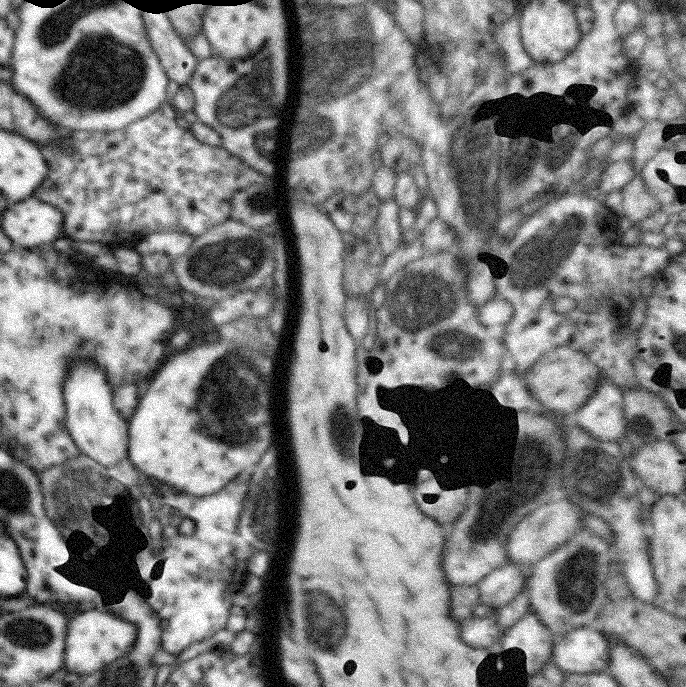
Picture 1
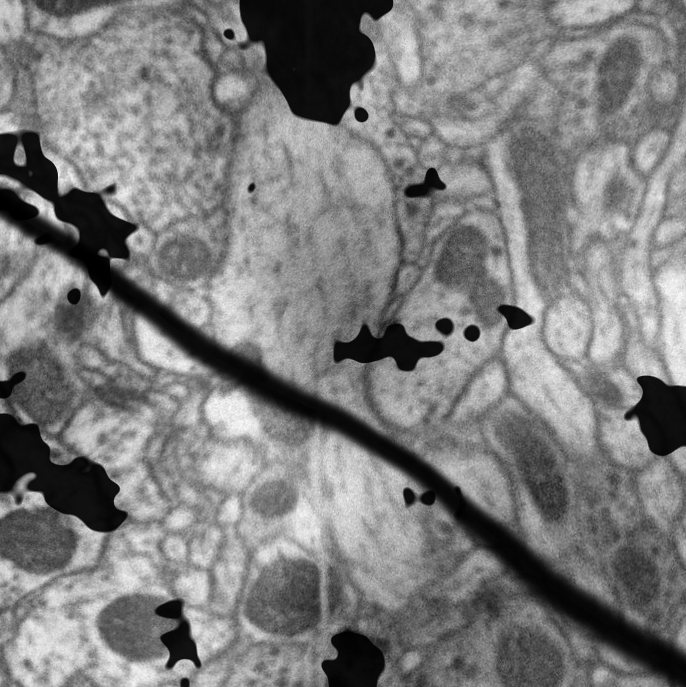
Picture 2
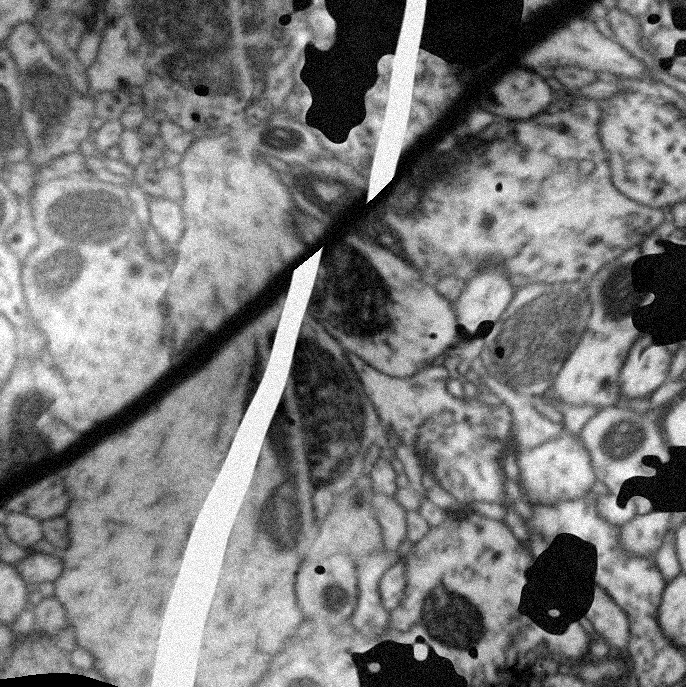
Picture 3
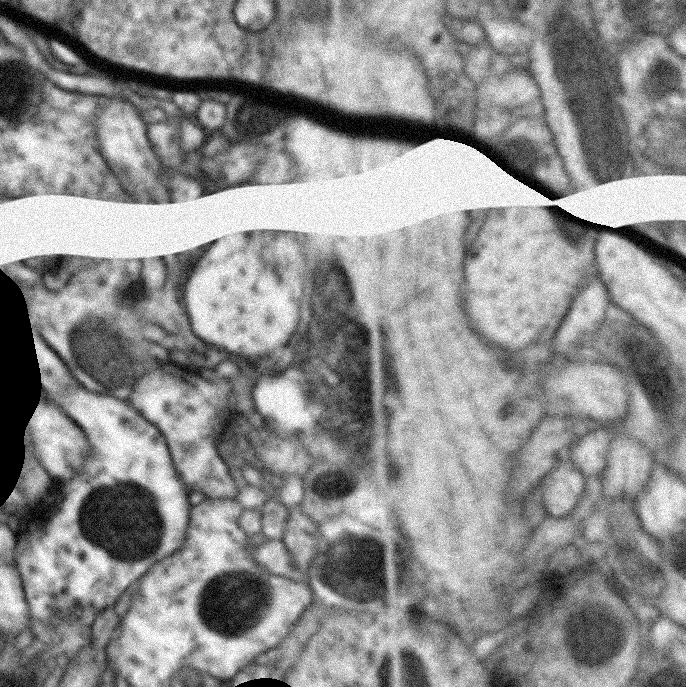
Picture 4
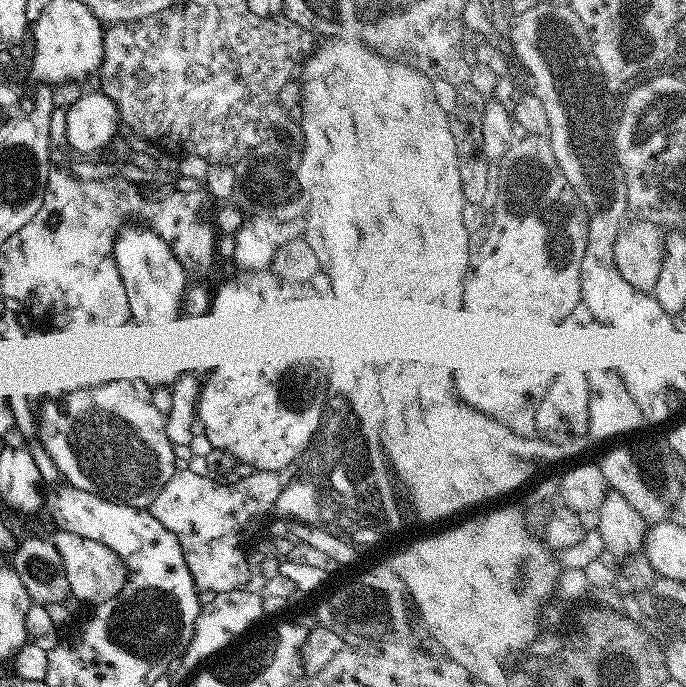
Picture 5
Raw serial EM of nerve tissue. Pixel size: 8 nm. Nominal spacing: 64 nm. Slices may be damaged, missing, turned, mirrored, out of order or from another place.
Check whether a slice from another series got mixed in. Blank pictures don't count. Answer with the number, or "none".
none

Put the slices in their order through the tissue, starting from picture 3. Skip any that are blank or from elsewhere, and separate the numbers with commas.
3, 1, 5, 4, 2

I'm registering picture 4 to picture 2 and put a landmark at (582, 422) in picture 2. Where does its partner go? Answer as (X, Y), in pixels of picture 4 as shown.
(681, 318)

